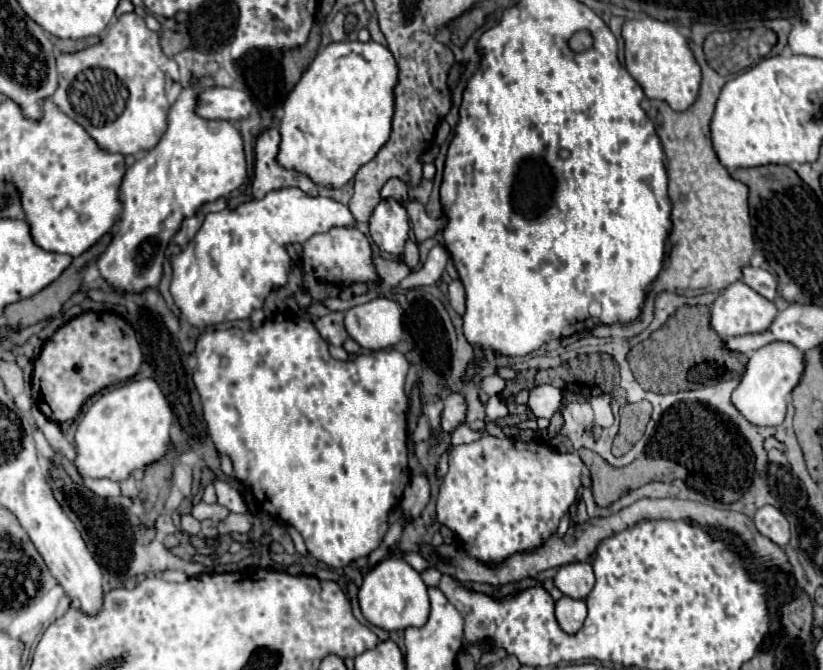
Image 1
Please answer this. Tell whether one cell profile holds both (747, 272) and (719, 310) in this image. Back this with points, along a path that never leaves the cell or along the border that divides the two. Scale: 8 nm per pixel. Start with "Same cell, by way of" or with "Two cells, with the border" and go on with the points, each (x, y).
Two cells, with the border (742, 280), (748, 287), (762, 295), (762, 297), (770, 301), (776, 301)

